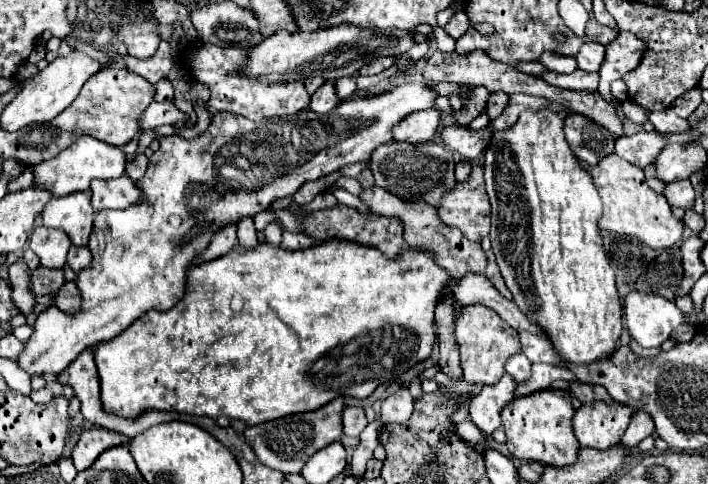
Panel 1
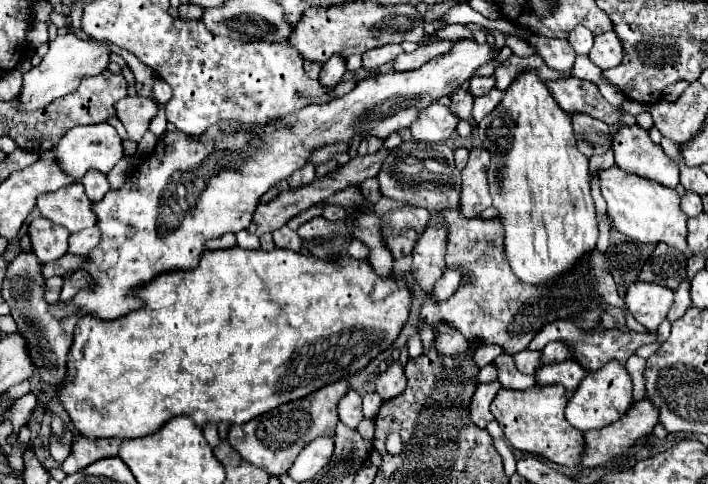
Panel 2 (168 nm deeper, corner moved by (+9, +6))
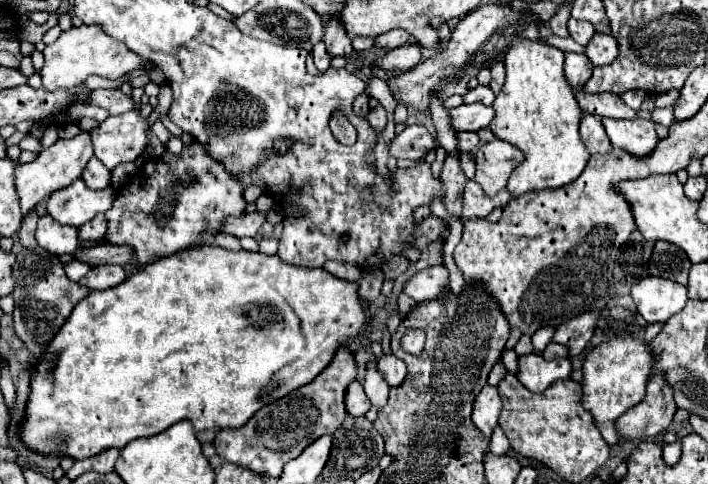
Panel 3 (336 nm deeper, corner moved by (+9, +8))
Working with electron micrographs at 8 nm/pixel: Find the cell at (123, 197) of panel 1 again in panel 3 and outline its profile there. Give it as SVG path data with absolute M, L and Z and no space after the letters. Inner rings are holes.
M92 157L82 173L82 179L90 189L104 189L110 185L110 171L96 157Z

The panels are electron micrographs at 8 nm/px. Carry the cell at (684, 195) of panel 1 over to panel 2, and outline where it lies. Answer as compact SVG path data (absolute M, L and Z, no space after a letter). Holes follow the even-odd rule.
M622 125L614 135L614 157L616 165L648 177L664 187L676 189L680 183L678 165L662 151L660 145L654 145L648 137L648 131L638 125Z

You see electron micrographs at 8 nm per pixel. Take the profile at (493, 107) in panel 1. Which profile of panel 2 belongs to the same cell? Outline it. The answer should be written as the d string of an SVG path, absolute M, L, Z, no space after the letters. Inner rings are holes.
M474 77L474 79L470 79L470 93L474 97L486 95L494 87L496 87L496 79L494 77Z

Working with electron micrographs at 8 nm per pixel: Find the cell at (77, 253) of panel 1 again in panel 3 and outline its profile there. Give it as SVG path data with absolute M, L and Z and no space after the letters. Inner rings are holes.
M98 213L98 217L94 217L94 221L88 221L86 225L80 227L80 239L86 239L86 241L98 241L104 237L106 233L106 217L104 213Z

